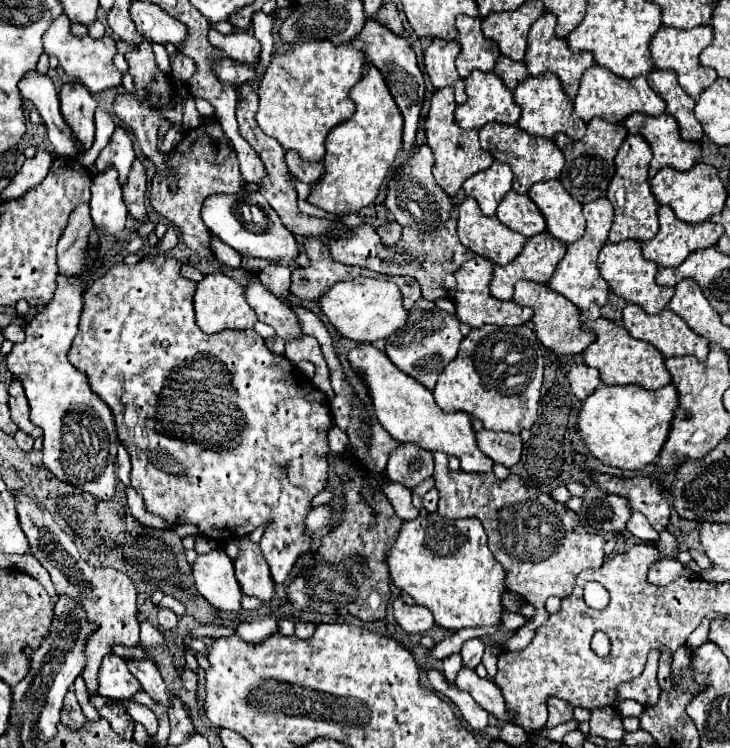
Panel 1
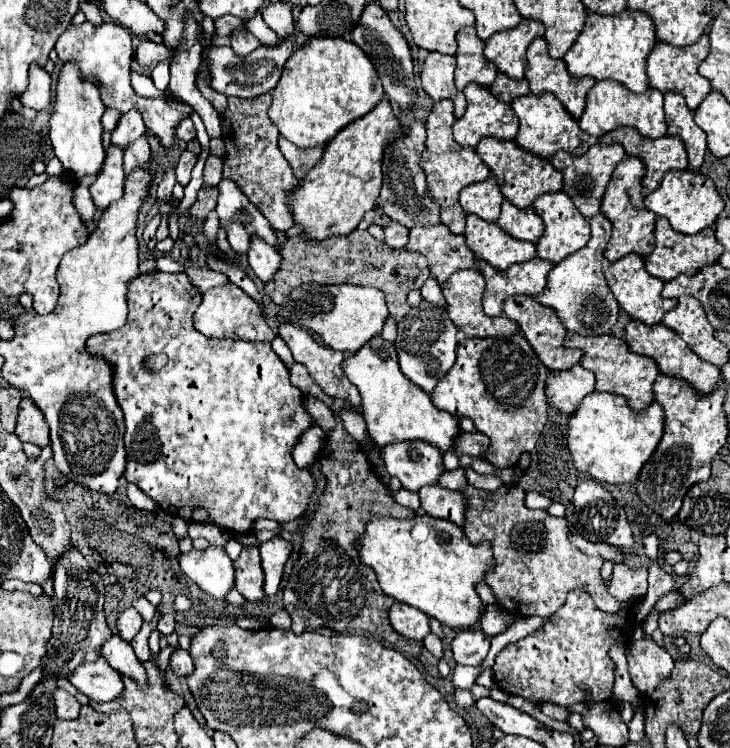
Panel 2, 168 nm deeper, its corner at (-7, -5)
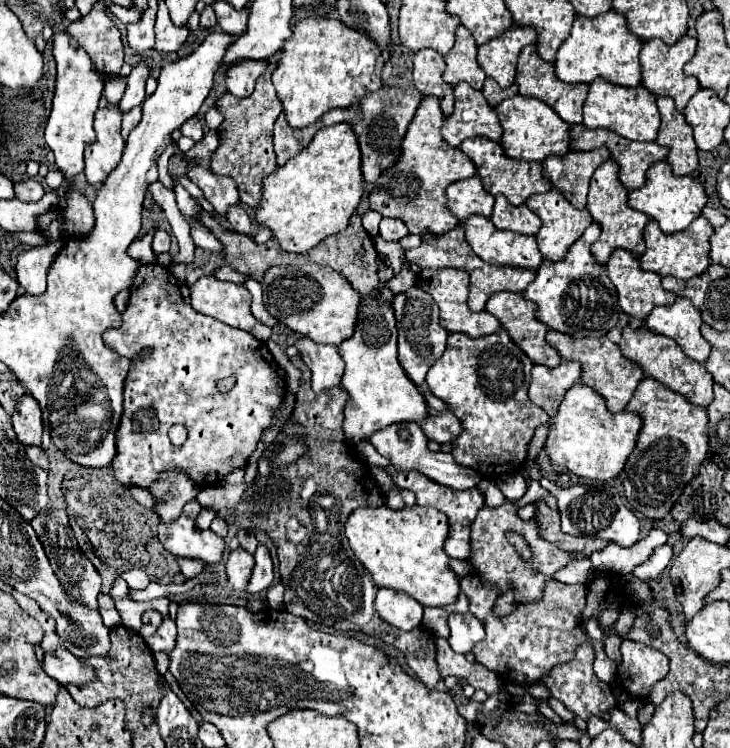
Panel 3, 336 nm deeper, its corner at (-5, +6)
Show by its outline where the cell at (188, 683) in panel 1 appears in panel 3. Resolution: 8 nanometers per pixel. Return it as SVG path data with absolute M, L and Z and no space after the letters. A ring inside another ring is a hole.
M164 619L162 625L158 627L156 635L146 639L146 643L150 645L152 651L164 651L170 653L176 647L176 623L172 619Z

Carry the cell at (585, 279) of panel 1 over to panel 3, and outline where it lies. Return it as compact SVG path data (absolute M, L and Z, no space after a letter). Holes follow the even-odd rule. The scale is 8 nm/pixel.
M592 223L584 235L570 245L562 261L542 261L536 279L524 289L524 297L538 305L538 317L550 329L572 337L602 337L618 323L618 295L606 273L606 267L596 261L590 245L600 237L600 225Z

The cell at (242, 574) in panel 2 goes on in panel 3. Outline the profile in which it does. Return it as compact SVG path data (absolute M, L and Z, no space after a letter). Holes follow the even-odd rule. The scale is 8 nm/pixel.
M238 547L236 551L230 553L228 561L226 561L226 573L228 573L228 581L234 589L244 591L250 583L252 577L252 569L254 569L254 555L248 553L246 549Z

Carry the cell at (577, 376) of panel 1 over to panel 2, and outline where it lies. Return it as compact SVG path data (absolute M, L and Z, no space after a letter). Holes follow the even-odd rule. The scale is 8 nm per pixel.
M580 364L566 372L552 372L546 380L546 402L566 414L572 414L590 392L594 392L594 374Z

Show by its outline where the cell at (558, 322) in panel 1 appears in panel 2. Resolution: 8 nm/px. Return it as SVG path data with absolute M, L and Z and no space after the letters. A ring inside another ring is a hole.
M510 296L504 300L504 308L502 308L504 316L506 318L512 318L518 328L520 328L520 334L528 340L528 344L532 344L534 352L538 354L538 358L542 360L542 364L550 370L568 370L572 368L574 364L580 362L582 358L582 352L580 350L564 350L562 342L564 342L564 336L566 336L566 328L562 326L562 322L556 318L556 314L552 314L550 308L538 304L536 298L532 296Z

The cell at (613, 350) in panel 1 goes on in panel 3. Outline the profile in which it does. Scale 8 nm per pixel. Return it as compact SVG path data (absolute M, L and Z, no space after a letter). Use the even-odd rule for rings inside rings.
M554 329L548 331L546 341L558 349L558 353L568 359L568 361L578 361L582 363L582 383L592 387L596 393L602 393L602 397L606 397L608 401L608 409L614 413L620 413L626 409L626 405L632 399L634 389L638 387L638 383L644 379L644 371L642 367L638 367L638 363L626 359L620 351L620 347L616 343L612 343L606 335L596 339L596 337L582 337L582 339L574 339L570 335L564 333L556 333Z

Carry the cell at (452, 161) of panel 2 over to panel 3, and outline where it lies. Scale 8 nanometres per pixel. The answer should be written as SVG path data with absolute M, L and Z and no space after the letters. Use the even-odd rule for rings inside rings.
M428 95L420 101L418 113L410 123L410 129L402 141L402 155L394 169L388 169L378 179L378 185L370 193L370 209L378 211L382 217L396 217L406 223L410 233L448 233L458 227L460 221L446 207L446 189L458 179L468 179L476 175L476 165L460 149L452 147L442 139L444 115L440 109L440 99Z

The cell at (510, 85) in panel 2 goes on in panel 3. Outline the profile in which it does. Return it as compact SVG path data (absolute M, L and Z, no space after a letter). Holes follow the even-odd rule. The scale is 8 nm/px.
M488 77L488 79L484 81L482 93L484 93L486 101L490 101L490 105L496 107L498 101L502 101L502 99L506 99L506 97L510 97L510 95L516 95L516 93L518 93L518 85L512 83L510 87L500 87L492 77Z

